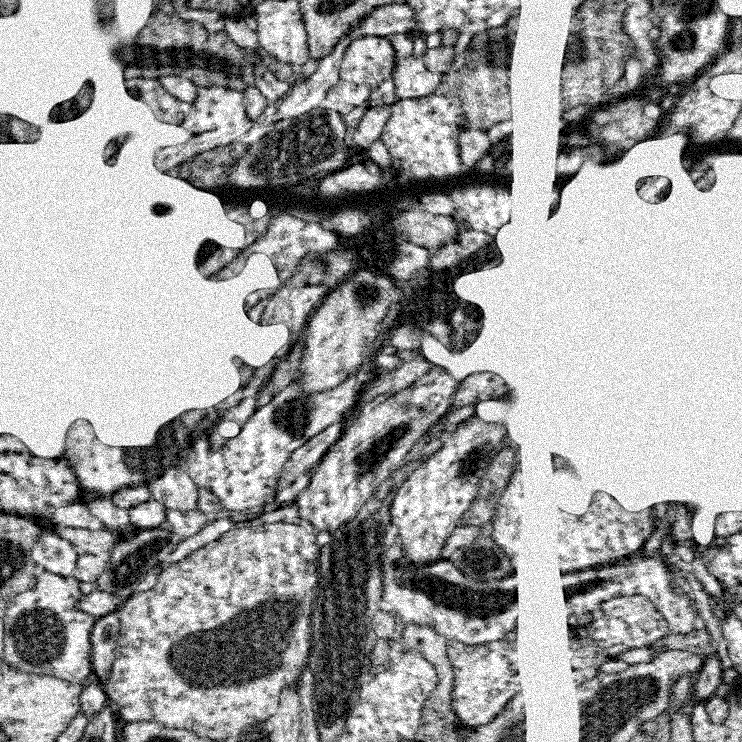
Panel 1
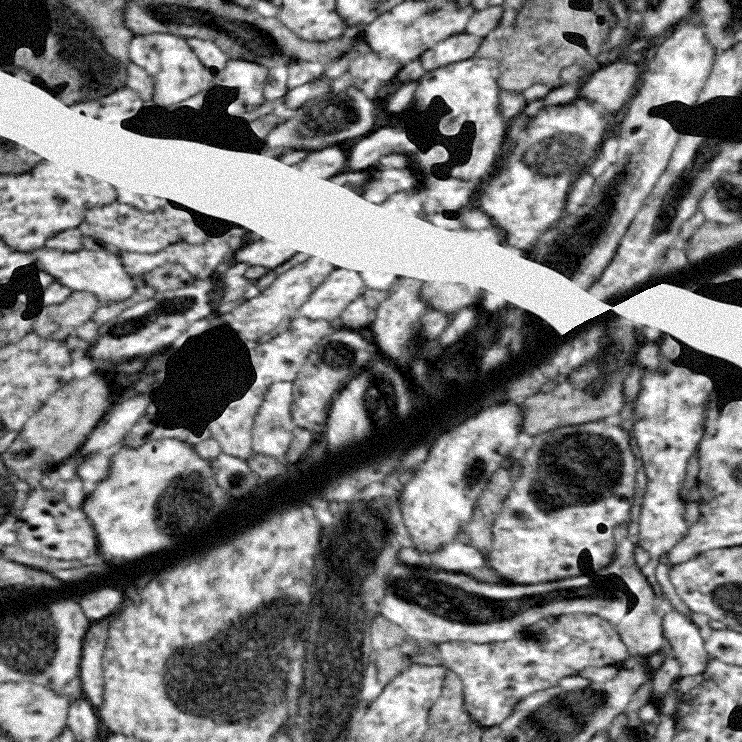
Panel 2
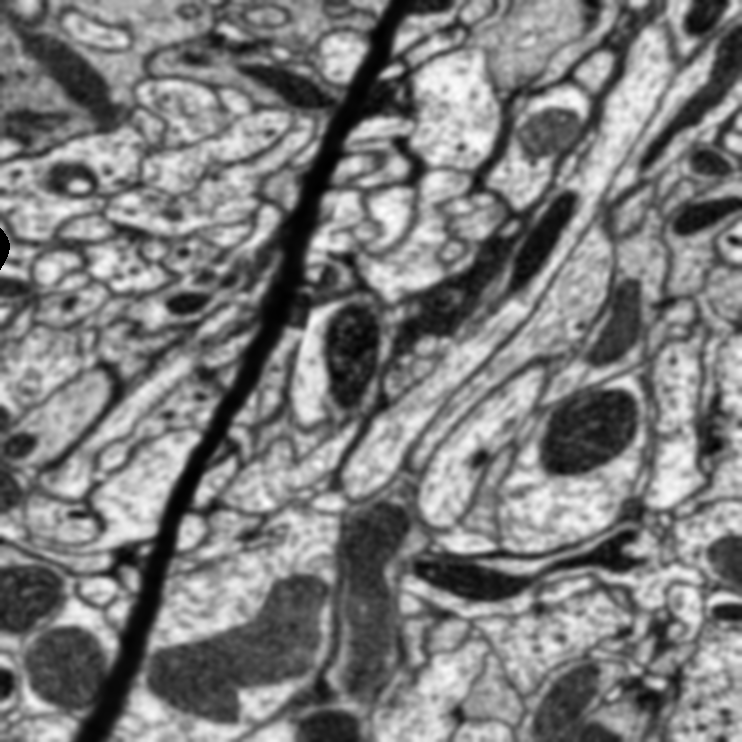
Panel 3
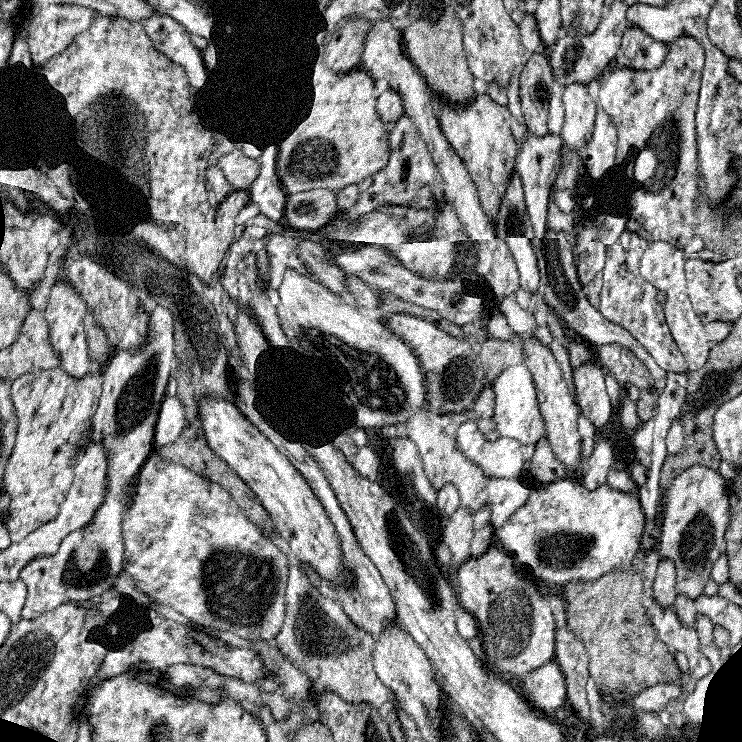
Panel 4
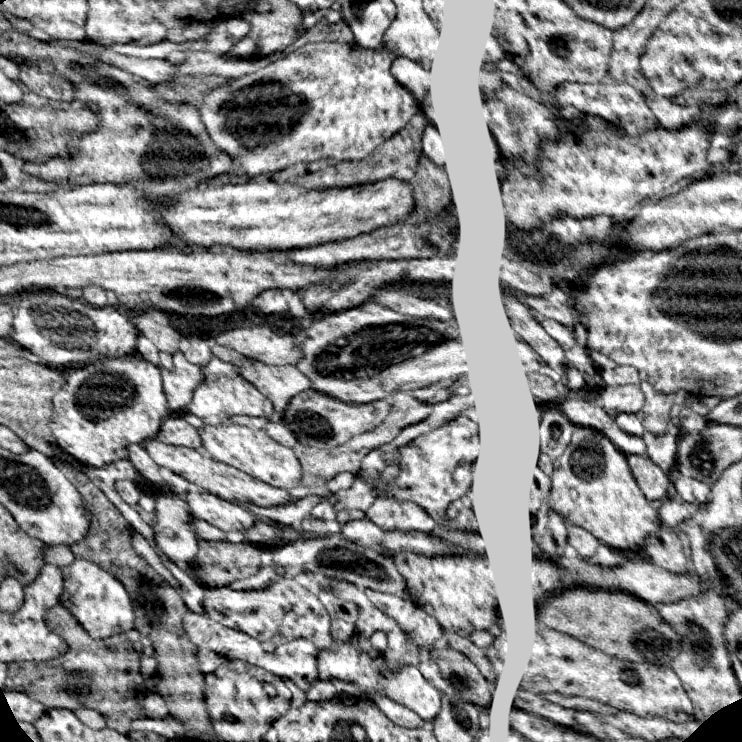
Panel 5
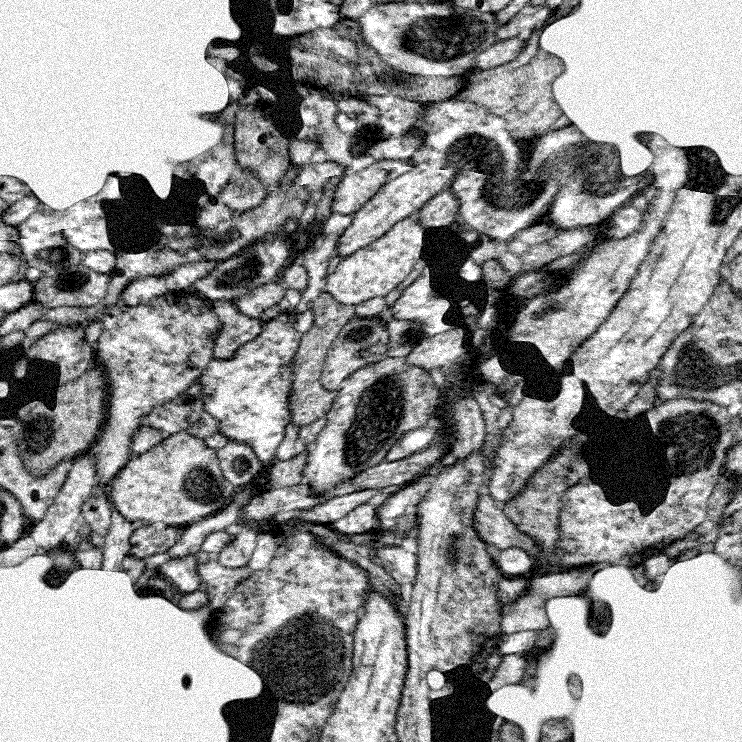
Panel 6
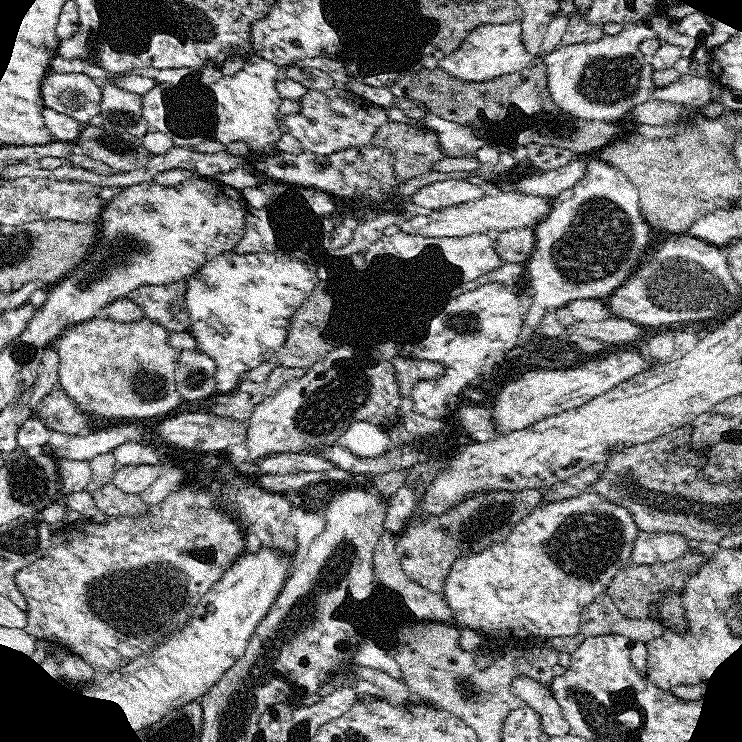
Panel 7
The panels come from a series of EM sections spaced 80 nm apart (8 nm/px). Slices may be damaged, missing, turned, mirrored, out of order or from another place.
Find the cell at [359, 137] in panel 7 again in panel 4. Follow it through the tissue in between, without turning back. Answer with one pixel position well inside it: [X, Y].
[625, 300]

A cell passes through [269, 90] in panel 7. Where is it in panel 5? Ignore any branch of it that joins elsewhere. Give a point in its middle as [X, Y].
[357, 660]

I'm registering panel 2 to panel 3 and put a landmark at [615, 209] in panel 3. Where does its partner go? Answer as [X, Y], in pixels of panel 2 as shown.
[641, 258]

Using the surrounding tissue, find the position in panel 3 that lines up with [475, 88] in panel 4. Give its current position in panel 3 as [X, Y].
[86, 376]

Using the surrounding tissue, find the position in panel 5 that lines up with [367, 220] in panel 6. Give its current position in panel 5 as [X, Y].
[225, 483]

